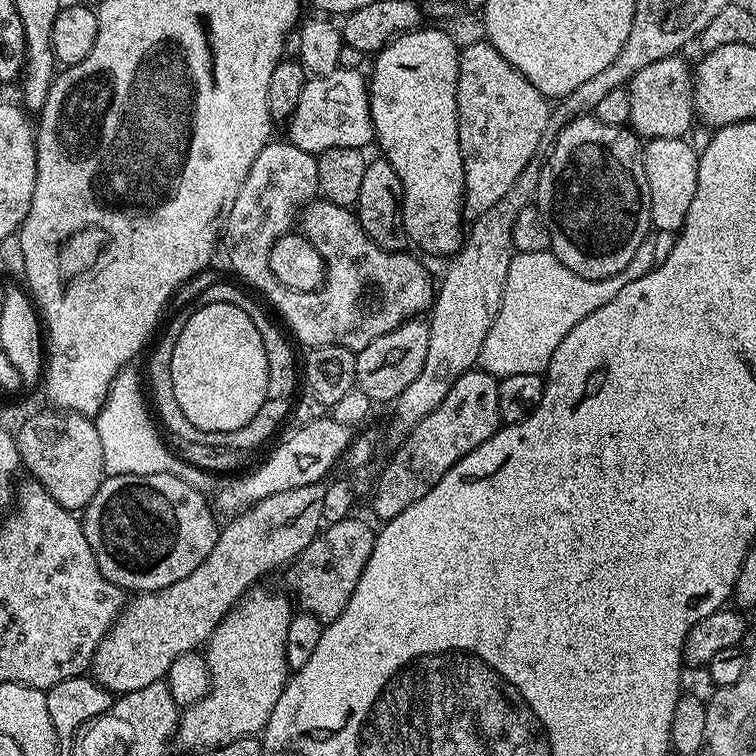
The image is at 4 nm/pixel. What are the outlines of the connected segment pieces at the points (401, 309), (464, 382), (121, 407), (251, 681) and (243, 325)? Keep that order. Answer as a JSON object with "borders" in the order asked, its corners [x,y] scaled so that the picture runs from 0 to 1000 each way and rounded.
{"borders":[[[[419,262],[401,276],[399,296],[401,291],[401,311],[418,327],[421,336],[426,336],[431,364],[427,376],[417,386],[397,386],[397,397],[392,397],[389,410],[374,409],[373,418],[377,423],[374,427],[377,430],[381,427],[386,433],[385,443],[393,451],[403,450],[407,460],[446,455],[472,467],[489,458],[495,447],[516,442],[516,437],[532,431],[538,423],[552,422],[570,409],[574,370],[566,366],[565,357],[544,339],[544,332],[511,333],[500,327],[471,290],[470,279],[439,270],[435,265]]],[[[626,489],[611,495],[601,511],[595,511],[595,521],[585,526],[585,532],[541,577],[528,583],[529,594],[513,608],[497,647],[492,651],[492,677],[503,690],[520,688],[537,669],[542,669],[553,659],[558,659],[578,640],[622,595],[638,590],[643,579],[648,579],[664,563],[661,553],[661,528],[659,511],[661,503],[639,489]]],[[[168,487],[152,497],[142,521],[142,530],[124,553],[135,586],[139,626],[142,628],[225,626],[233,632],[239,632],[263,652],[274,656],[284,655],[291,647],[292,634],[287,634],[280,626],[233,603],[212,579],[210,565],[205,561],[197,542],[192,520],[190,524],[188,521],[190,513],[187,496],[184,500],[176,489]]],[[[335,776],[307,808],[296,813],[275,847],[269,870],[275,877],[280,905],[262,930],[247,933],[237,943],[230,975],[234,985],[239,984],[254,997],[263,997],[269,989],[292,989],[315,976],[348,970],[357,944],[362,944],[368,923],[373,923],[373,913],[381,905],[384,885],[378,876],[378,833],[389,813],[389,799],[380,787],[369,788],[344,776]]],[[[299,399],[265,402],[258,414],[247,422],[246,431],[242,433],[241,442],[231,454],[230,474],[225,488],[230,505],[230,526],[235,526],[235,537],[241,537],[241,548],[246,548],[246,553],[251,553],[251,558],[257,558],[257,563],[269,571],[303,571],[325,563],[325,558],[331,558],[331,553],[336,553],[336,548],[341,548],[341,542],[354,528],[354,470],[347,458],[347,442],[341,442],[341,431],[331,421],[331,415],[325,415],[325,410],[320,410],[312,402]]]]}

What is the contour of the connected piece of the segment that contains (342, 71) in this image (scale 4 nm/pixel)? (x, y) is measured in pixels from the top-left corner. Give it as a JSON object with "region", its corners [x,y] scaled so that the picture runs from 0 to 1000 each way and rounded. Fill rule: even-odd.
{"region":[[[448,89],[444,94],[431,98],[430,101],[413,101],[406,107],[399,119],[399,124],[394,130],[394,140],[389,146],[386,157],[380,160],[378,169],[381,169],[380,184],[389,192],[394,193],[399,198],[414,204],[422,204],[437,198],[438,196],[475,196],[478,198],[485,197],[485,190],[489,192],[495,185],[495,176],[492,173],[492,147],[487,144],[487,106],[484,104],[483,97],[474,90],[452,90]]]}

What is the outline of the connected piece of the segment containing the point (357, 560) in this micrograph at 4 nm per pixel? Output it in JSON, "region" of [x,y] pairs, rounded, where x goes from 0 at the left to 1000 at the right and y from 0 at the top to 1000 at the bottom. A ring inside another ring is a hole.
{"region":[[[471,687],[433,694],[385,747],[388,751],[381,767],[386,771],[385,787],[390,798],[401,808],[422,817],[430,828],[446,820],[452,807],[458,807],[458,796],[463,796],[463,786],[468,786],[479,765],[479,754],[484,754],[484,743],[489,743],[489,733],[497,721],[495,698],[484,689]]]}

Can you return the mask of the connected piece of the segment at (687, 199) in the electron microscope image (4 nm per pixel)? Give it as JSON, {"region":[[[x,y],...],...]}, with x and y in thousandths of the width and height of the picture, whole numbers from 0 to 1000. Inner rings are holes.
{"region":[[[870,183],[857,185],[851,192],[854,241],[860,251],[862,300],[869,308],[898,308],[907,294],[907,283],[913,283],[913,267],[918,267],[918,251],[923,251],[926,209],[922,197],[915,197],[910,188],[905,183]]]}

